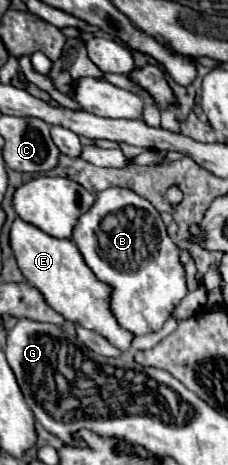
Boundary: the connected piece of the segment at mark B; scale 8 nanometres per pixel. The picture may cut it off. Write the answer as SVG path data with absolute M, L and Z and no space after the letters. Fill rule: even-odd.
M106 189L104 193L98 193L96 205L84 213L72 233L72 241L78 245L80 253L84 255L84 261L88 267L100 277L100 281L108 281L114 289L112 293L112 313L124 325L124 329L146 335L162 329L164 321L172 315L178 301L188 293L186 289L186 273L184 267L178 261L180 249L178 245L168 237L166 225L160 217L160 213L140 195L132 193L130 189Z

